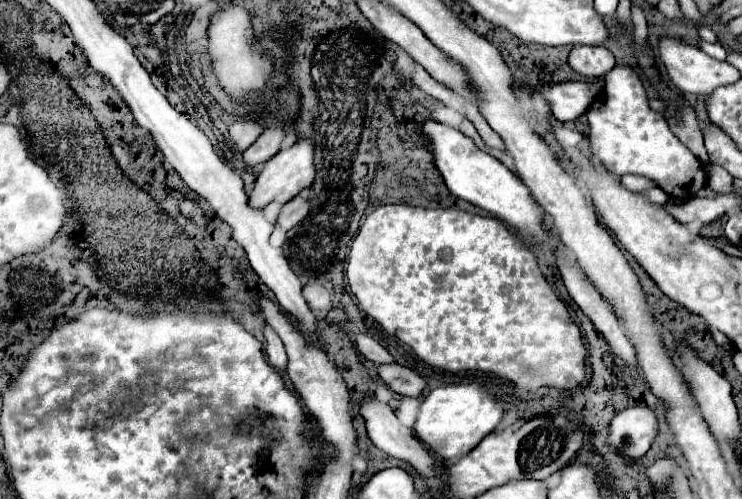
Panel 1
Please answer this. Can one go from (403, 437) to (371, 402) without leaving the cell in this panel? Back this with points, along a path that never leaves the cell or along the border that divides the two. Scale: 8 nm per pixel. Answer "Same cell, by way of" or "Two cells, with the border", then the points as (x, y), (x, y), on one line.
Same cell, by way of (386, 422)

